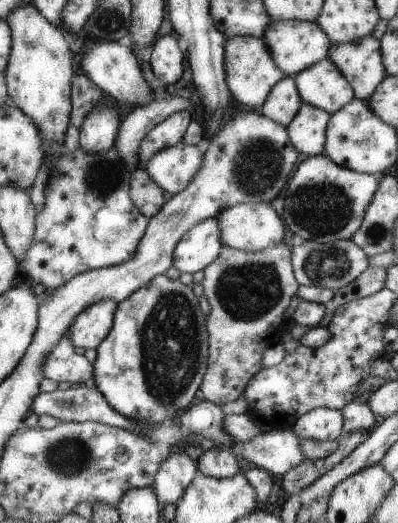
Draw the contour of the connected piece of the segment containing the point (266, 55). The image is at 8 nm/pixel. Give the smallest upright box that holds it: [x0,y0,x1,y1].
[223,37,283,109]

